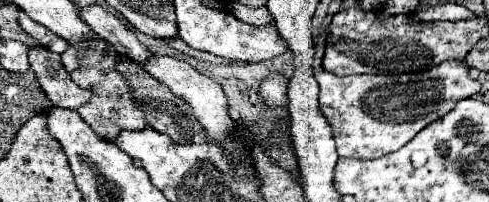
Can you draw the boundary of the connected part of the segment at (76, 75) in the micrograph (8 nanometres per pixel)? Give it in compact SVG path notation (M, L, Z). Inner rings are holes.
M111 47L105 49L105 59L99 65L87 65L81 63L73 73L71 79L75 85L79 85L81 89L89 89L93 95L89 99L89 103L81 105L77 109L77 113L83 117L83 121L95 131L95 135L99 135L101 139L107 139L111 143L115 143L115 139L119 137L121 131L141 131L147 129L149 123L145 121L143 111L139 109L139 105L133 101L131 89L125 81L125 77L115 69L115 51Z

